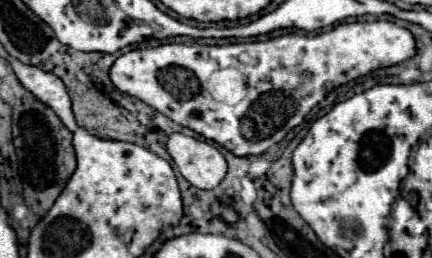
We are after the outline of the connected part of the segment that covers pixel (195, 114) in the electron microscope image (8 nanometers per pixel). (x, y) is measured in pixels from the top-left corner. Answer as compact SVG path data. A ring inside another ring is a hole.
M391 21L344 22L335 29L307 36L290 33L263 42L229 43L226 45L201 45L197 42L165 43L159 47L145 47L133 49L123 53L109 69L109 77L113 85L127 95L141 99L143 103L151 105L153 109L161 111L163 115L171 117L175 123L181 123L195 133L203 135L205 139L215 141L217 145L225 147L233 155L261 155L271 145L279 143L289 129L297 127L305 115L335 87L343 85L351 79L357 79L377 67L389 67L401 63L415 55L415 39L405 29ZM223 67L237 67L247 71L249 91L243 101L237 105L225 105L215 101L207 95L207 79L213 71Z

